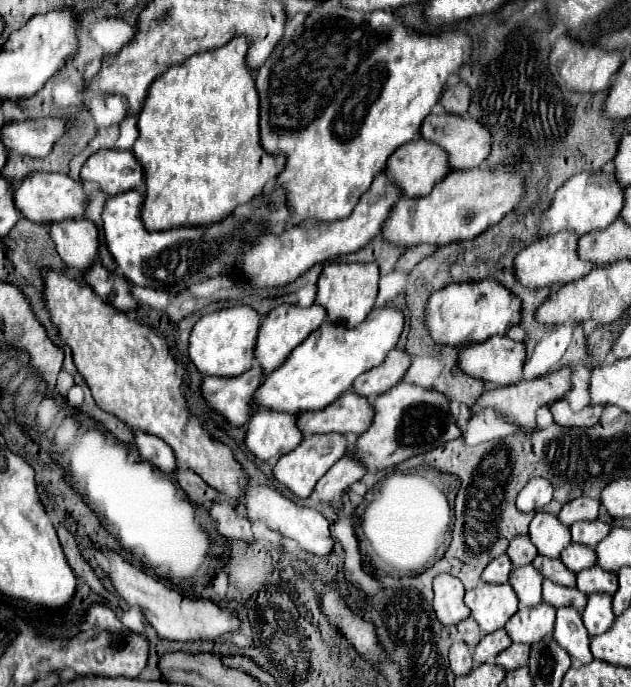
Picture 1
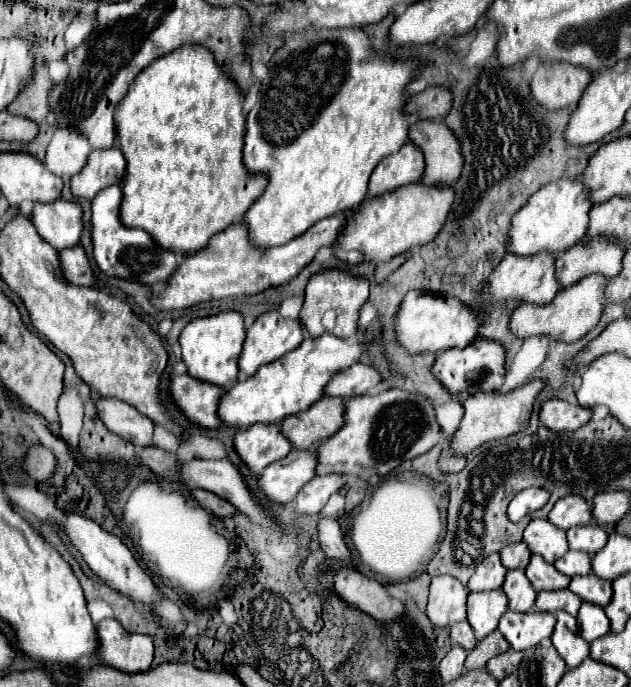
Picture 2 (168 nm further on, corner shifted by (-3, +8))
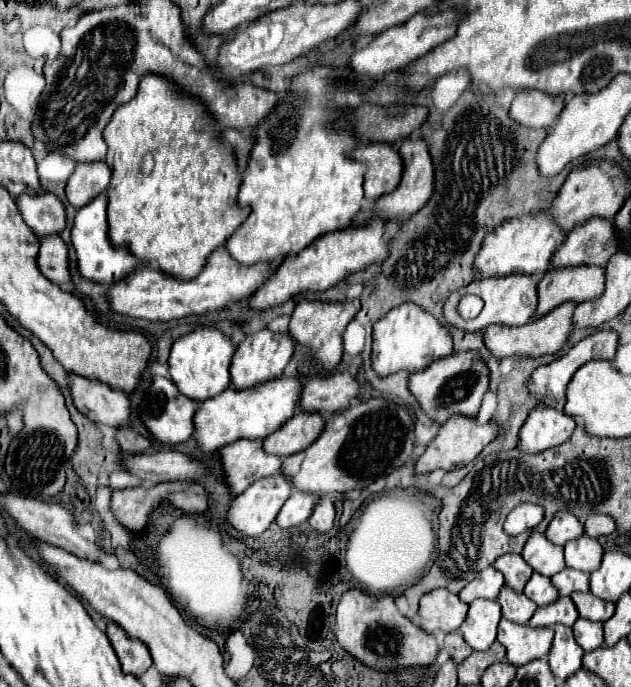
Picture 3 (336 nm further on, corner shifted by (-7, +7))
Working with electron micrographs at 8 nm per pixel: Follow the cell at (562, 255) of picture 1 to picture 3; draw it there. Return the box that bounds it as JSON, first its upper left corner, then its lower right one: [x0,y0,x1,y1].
[442,274,536,332]

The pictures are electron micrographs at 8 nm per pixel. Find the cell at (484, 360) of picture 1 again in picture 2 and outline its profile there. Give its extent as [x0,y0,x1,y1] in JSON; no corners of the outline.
[432,337,506,401]

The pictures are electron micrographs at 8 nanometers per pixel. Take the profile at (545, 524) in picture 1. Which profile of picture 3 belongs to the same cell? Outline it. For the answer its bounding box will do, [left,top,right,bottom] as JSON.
[522,532,564,576]

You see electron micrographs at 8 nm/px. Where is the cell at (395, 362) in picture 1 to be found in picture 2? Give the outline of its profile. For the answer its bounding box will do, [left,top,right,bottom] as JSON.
[326,363,382,399]

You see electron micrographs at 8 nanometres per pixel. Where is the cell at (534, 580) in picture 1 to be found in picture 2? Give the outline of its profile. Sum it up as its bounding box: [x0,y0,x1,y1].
[502,569,536,613]

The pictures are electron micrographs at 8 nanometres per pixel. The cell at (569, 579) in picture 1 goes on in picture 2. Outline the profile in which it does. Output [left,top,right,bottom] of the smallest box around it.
[526,555,572,591]

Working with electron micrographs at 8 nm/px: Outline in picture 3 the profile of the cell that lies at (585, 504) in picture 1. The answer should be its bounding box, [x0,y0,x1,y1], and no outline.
[546,512,584,546]

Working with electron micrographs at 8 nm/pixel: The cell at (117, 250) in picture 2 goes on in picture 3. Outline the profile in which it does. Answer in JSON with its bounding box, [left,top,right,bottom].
[70,194,140,286]

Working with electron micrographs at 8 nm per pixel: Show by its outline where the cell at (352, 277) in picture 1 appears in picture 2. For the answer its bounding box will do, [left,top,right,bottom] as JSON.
[300,269,370,337]

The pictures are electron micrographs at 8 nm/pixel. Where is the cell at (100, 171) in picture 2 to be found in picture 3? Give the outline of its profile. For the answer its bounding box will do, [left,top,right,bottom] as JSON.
[66,162,110,208]

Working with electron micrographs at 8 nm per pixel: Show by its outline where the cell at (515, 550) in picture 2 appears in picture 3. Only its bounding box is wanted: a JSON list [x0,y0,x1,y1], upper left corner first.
[492,554,532,592]

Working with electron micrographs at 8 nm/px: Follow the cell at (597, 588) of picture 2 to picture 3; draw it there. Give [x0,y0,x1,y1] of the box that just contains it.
[570,592,614,622]

